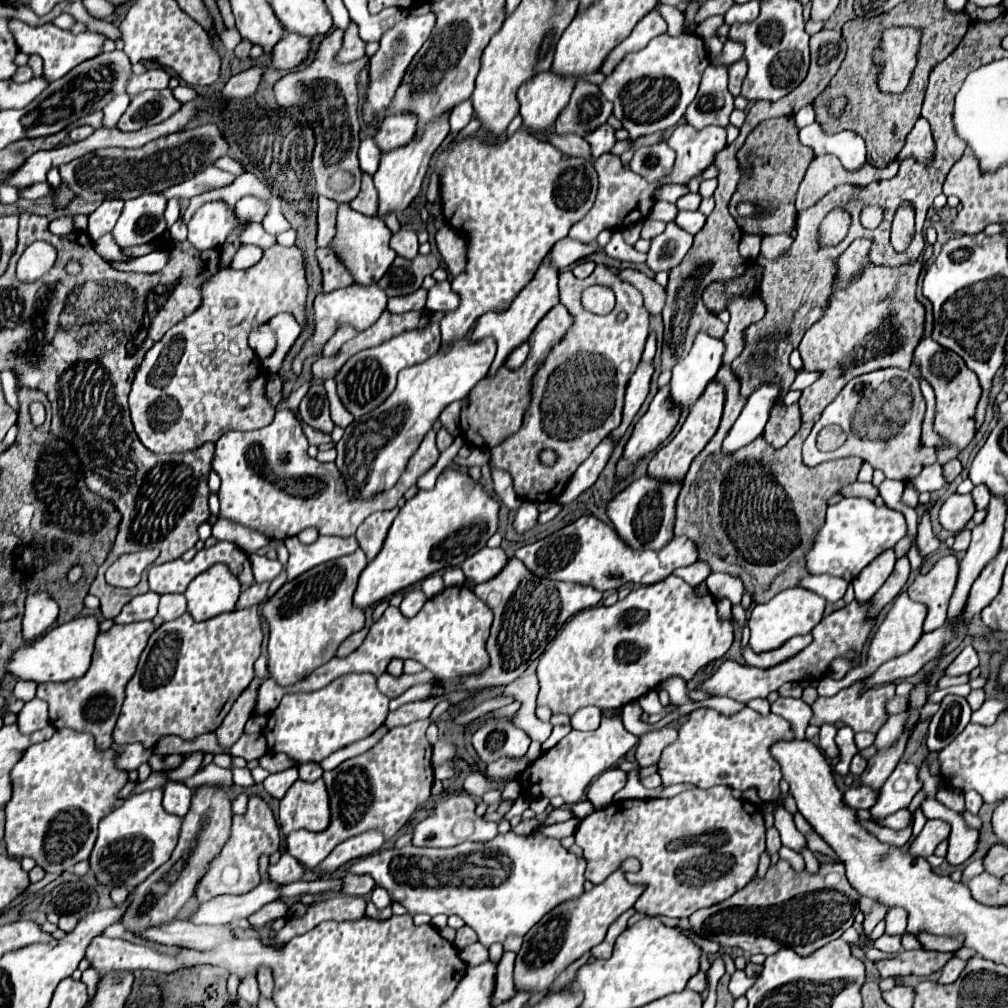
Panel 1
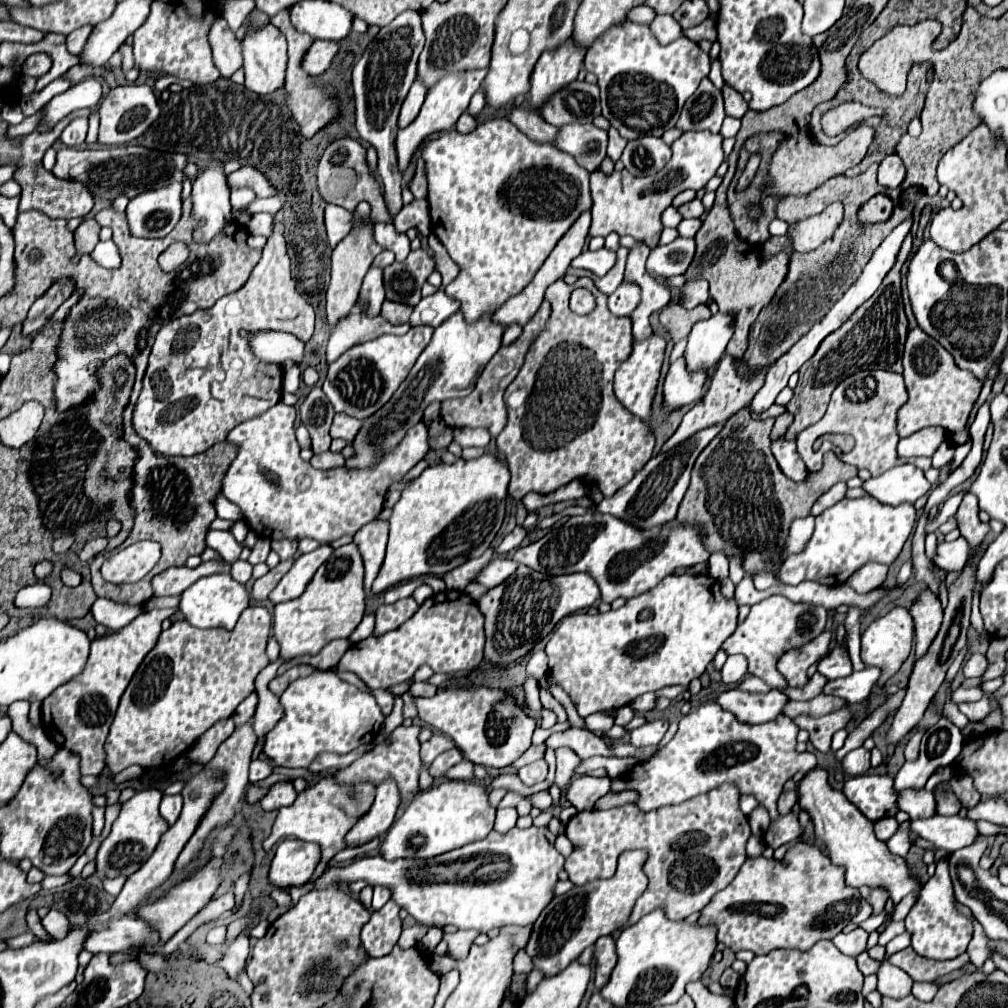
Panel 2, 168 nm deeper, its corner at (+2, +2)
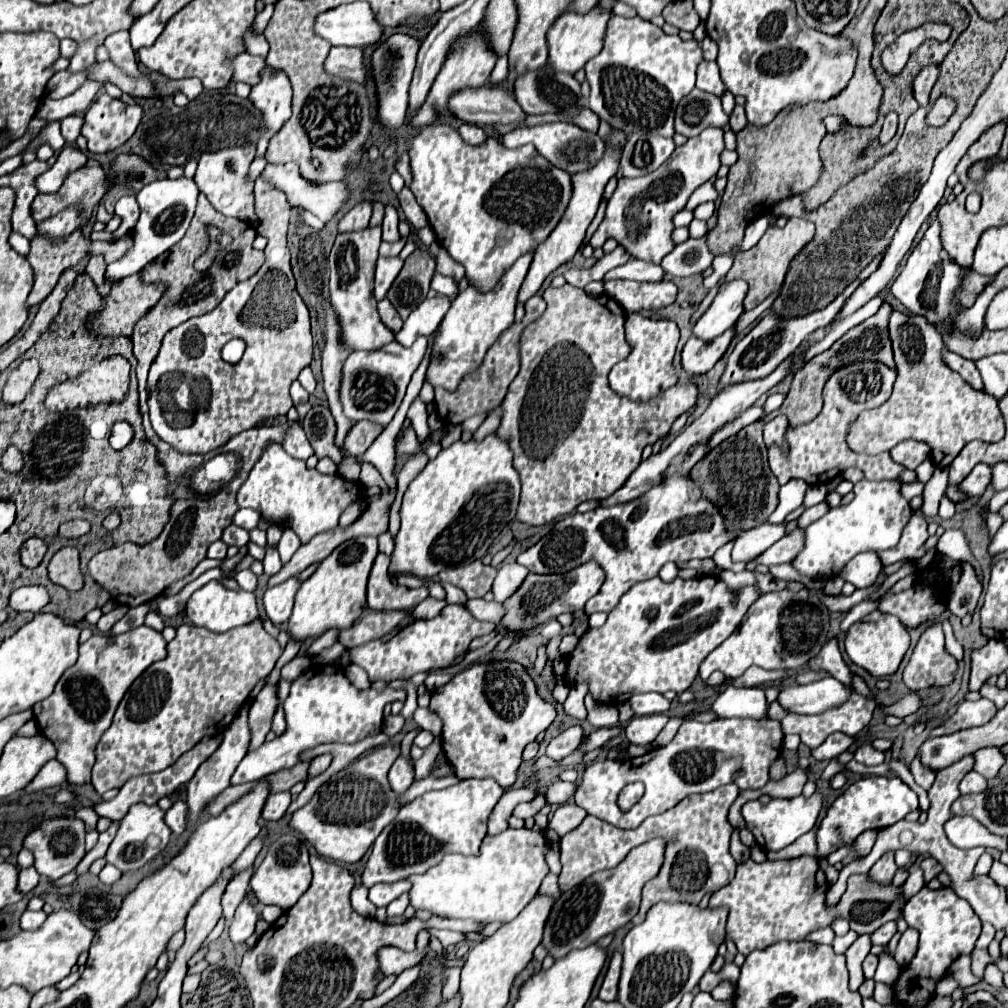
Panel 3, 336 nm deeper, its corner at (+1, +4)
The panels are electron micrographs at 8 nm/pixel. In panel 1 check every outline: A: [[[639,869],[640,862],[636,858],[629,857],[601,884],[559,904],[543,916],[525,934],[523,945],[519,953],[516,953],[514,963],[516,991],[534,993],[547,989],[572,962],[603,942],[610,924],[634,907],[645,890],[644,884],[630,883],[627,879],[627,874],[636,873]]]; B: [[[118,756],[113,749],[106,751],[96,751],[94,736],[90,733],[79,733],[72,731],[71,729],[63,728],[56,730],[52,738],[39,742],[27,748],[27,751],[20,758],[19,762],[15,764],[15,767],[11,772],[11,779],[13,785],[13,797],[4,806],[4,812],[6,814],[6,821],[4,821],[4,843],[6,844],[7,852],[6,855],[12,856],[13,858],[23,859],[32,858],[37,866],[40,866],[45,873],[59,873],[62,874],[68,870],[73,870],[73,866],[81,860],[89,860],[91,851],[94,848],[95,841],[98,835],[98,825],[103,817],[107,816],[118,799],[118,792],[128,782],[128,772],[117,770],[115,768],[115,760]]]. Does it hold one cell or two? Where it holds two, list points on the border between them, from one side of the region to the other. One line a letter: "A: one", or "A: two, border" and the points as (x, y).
A: one
B: one

